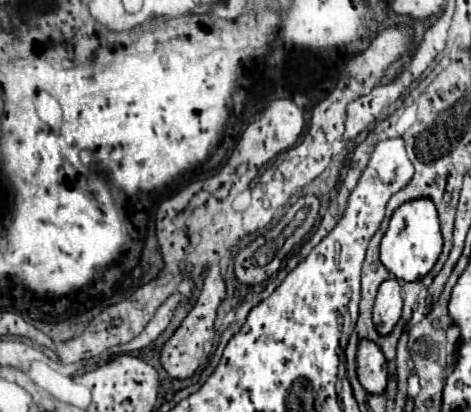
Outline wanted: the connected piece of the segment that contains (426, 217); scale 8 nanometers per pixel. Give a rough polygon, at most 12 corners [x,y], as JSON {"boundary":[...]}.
{"boundary":[[403,203],[381,239],[381,263],[417,281],[441,253],[435,203]]}

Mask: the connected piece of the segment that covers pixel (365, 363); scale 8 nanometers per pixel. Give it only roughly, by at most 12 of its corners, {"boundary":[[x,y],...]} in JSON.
{"boundary":[[371,339],[357,347],[357,375],[369,393],[387,387],[387,359]]}

